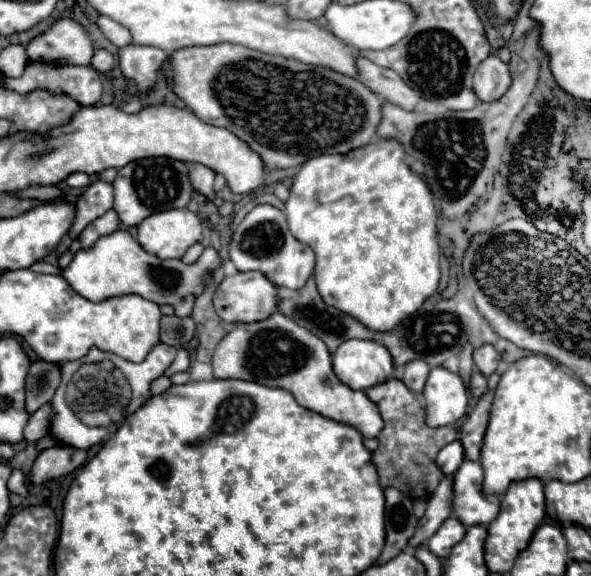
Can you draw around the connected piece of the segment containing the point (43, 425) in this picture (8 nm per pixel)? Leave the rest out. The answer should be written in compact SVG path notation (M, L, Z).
M44 404L40 410L36 410L30 420L28 426L24 430L24 436L28 442L36 442L42 436L46 436L50 432L50 422L52 422L52 404Z

